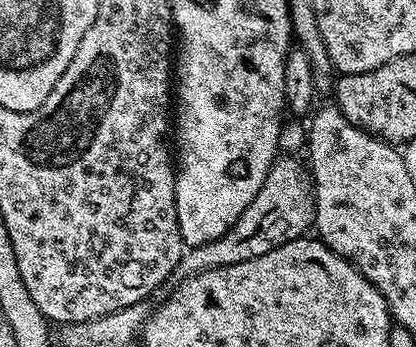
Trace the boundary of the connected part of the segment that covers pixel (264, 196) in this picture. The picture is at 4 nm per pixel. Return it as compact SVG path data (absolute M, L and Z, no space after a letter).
M284 154L276 158L266 173L266 181L262 181L262 189L258 189L254 201L232 222L230 230L214 241L187 248L180 258L179 274L187 277L222 265L238 265L238 261L262 257L262 253L270 253L278 245L301 238L307 232L304 230L313 226L316 200L309 172L301 160L300 163Z

